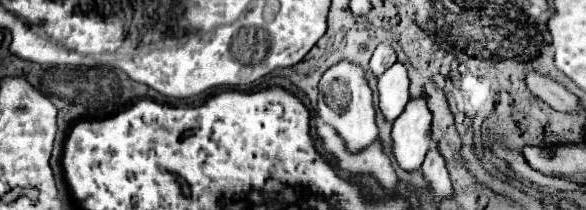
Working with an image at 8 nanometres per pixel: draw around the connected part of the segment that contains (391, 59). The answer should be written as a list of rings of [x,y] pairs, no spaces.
[[[380,44],[380,46],[374,50],[374,56],[372,56],[370,64],[368,64],[368,70],[370,70],[370,74],[380,76],[380,74],[382,74],[384,70],[388,70],[394,62],[396,62],[396,54],[394,54],[392,46],[390,46],[390,44]]]

